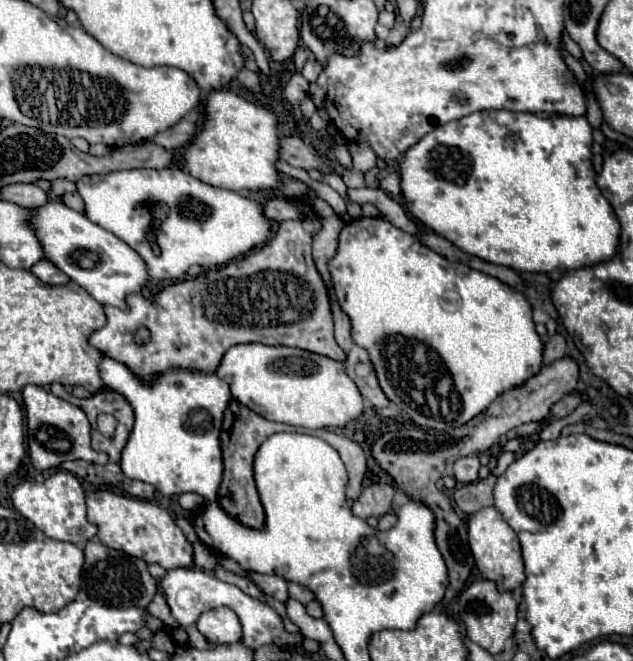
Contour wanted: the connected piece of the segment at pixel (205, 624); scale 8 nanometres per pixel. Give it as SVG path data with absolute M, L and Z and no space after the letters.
M214 608L208 610L200 616L198 620L198 630L212 642L216 644L232 644L242 640L242 628L240 628L240 620L236 616L236 612L232 608Z

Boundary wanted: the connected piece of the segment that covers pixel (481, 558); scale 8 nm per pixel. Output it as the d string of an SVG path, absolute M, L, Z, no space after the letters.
M494 506L482 508L480 512L472 514L468 522L468 542L474 554L474 562L484 578L494 580L500 590L514 590L524 584L526 574L524 574L524 562L522 562L518 536Z

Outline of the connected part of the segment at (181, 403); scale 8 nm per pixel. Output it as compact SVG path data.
M104 358L100 364L104 384L120 392L134 410L134 430L122 450L122 472L128 478L156 486L164 496L194 492L214 502L222 480L220 426L232 398L230 386L216 374L190 368L168 368L152 382L142 382L122 362Z

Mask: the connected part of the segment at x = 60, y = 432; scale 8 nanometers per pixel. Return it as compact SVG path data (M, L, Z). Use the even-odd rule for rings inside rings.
M26 386L22 392L26 418L28 418L28 448L34 470L44 474L58 468L66 460L88 460L88 462L106 462L106 454L98 454L90 448L90 422L86 414L72 406L70 402L48 394L40 386Z

